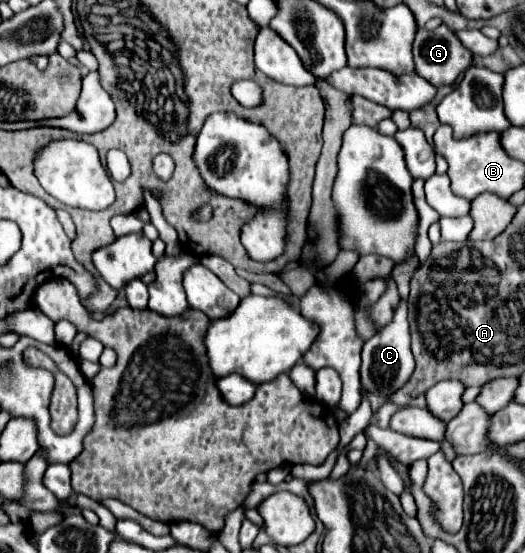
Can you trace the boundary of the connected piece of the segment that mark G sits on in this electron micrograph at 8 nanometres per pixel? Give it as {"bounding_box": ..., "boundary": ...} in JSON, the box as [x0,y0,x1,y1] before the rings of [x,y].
{"bounding_box":[412,24,472,86],"boundary":[[[440,24],[436,30],[420,28],[416,32],[412,52],[414,52],[416,74],[426,78],[434,86],[450,86],[450,84],[454,84],[456,78],[462,72],[466,72],[470,68],[470,64],[472,64],[472,52],[460,42],[456,32],[452,28],[448,28],[446,24]]]}

